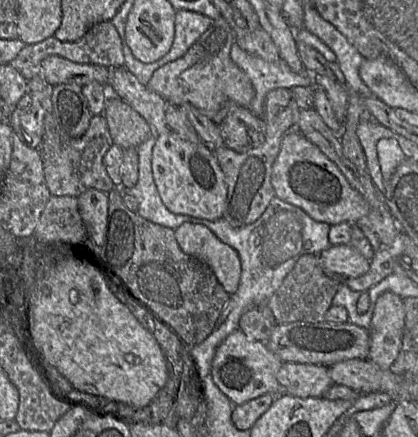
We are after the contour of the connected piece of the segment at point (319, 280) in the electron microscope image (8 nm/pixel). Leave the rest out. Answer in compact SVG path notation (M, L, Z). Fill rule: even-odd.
M305 254L297 260L281 286L264 305L271 311L276 324L322 322L325 321L326 312L332 306L332 300L341 284L325 275L318 255Z

